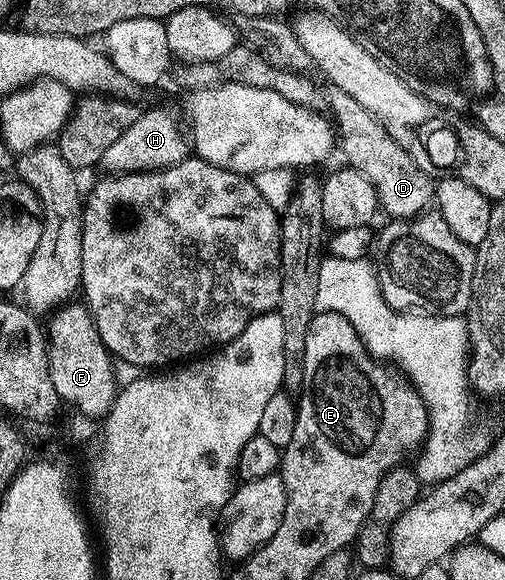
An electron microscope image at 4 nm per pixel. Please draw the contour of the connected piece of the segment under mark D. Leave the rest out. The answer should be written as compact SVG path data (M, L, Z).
M322 83L314 84L314 94L318 101L318 109L324 111L328 107L334 115L335 126L345 133L342 151L345 161L351 168L360 170L371 183L378 195L379 208L389 218L400 221L411 220L421 212L425 212L434 199L434 183L426 173L416 167L411 156L394 139L382 124L360 103L348 95L346 91Z

